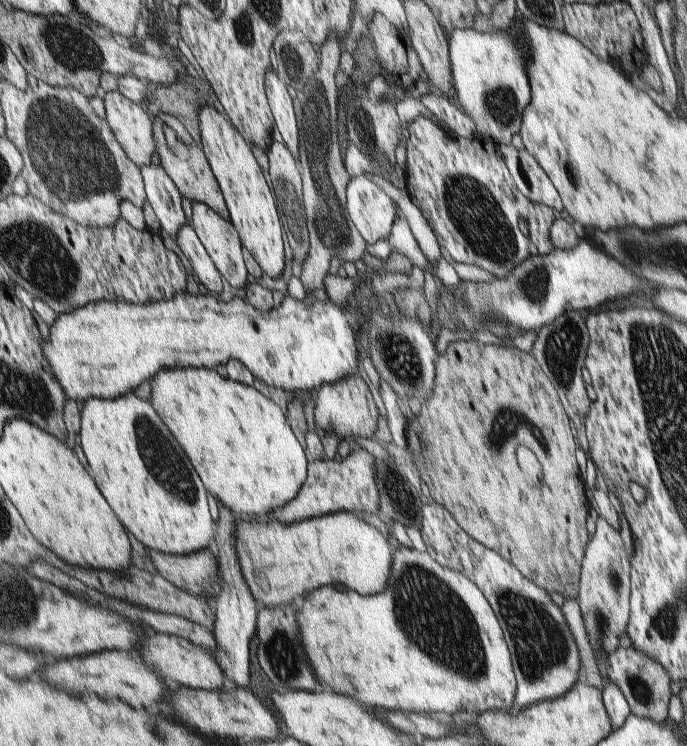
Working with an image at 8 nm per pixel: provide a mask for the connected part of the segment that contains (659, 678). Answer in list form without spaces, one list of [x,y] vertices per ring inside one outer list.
[[[635,647],[621,648],[608,655],[608,680],[616,684],[624,694],[630,711],[639,717],[647,717],[658,723],[664,723],[668,716],[668,698],[670,698],[670,678],[666,668],[655,659],[647,656]]]

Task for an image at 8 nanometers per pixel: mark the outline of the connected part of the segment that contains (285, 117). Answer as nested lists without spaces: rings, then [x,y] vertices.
[[[272,68],[264,76],[264,87],[274,124],[278,127],[285,146],[297,162],[299,159],[298,128],[293,100],[288,93],[287,84],[275,74]]]

